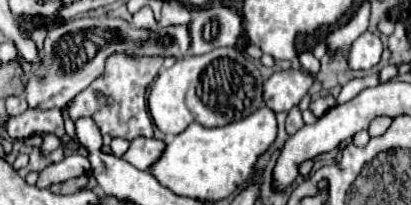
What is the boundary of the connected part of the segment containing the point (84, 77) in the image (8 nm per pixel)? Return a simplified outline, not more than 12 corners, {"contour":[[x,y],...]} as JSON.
{"contour":[[77,18],[47,32],[25,76],[31,108],[63,108],[107,56],[177,56],[187,26]]}

